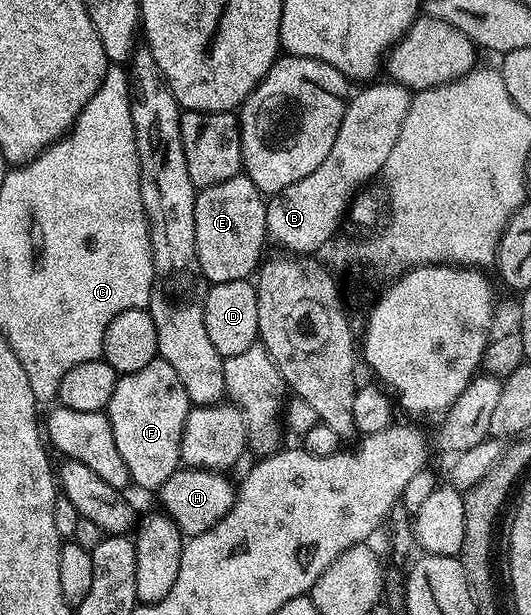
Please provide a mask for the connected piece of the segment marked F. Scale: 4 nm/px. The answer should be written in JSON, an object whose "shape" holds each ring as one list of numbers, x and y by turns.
{"shape":[[161,356,154,357,147,367,139,367,139,371,122,373,115,383,115,391,109,400,109,422,115,435,115,447,119,447,119,455,123,455,123,463,127,463,129,480,141,489,160,490,162,483,182,464,181,436,183,423,187,419,191,402,187,391,183,391,183,383,179,375,175,375,175,367,167,363]]}

